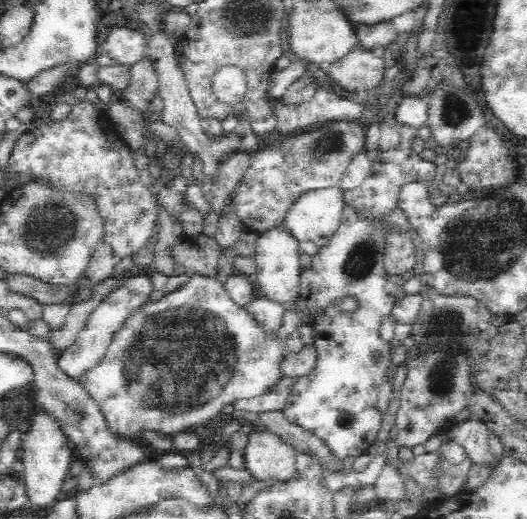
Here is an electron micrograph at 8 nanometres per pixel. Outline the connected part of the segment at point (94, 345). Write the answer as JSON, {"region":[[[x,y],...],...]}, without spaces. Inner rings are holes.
{"region":[[[136,270],[128,278],[125,278],[118,287],[106,295],[102,303],[88,316],[84,329],[79,333],[76,341],[68,346],[57,356],[56,364],[58,368],[68,376],[77,380],[81,375],[85,375],[91,367],[94,367],[99,361],[102,361],[107,347],[111,343],[112,335],[118,331],[124,319],[132,311],[146,304],[150,293],[155,290],[151,282],[151,276],[142,270]]]}

